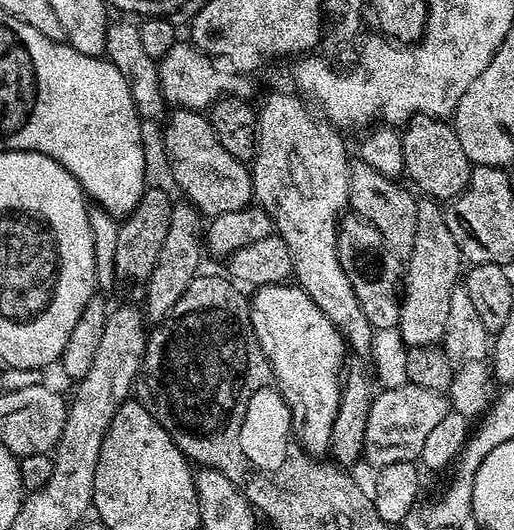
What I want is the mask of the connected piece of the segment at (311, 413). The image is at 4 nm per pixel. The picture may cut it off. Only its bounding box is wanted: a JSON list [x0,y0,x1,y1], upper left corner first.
[249,283,345,455]

